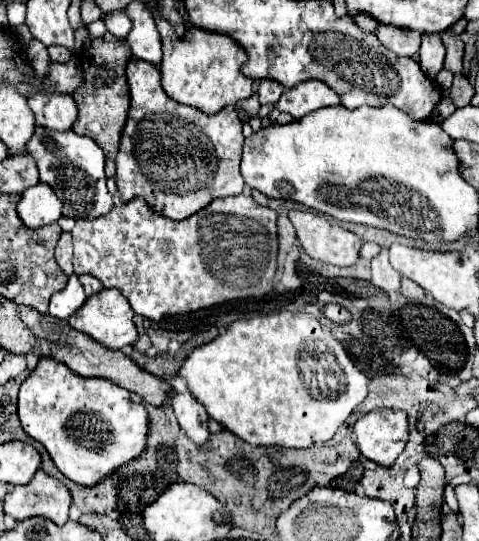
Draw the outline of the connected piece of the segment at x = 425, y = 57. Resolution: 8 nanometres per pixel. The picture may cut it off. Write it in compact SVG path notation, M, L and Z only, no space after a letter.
M423 34L423 42L421 42L421 70L433 78L441 68L443 68L443 54L445 54L445 48L441 44L441 38L439 34Z

